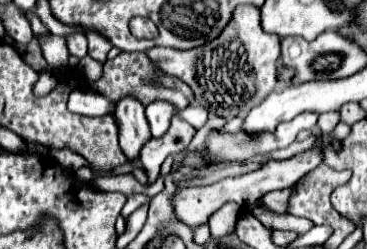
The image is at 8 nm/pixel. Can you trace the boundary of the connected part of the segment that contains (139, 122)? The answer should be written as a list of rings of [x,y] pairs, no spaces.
[[[121,97],[115,105],[115,117],[119,119],[119,143],[127,159],[139,157],[141,145],[151,137],[147,117],[145,117],[145,105],[133,97]]]

